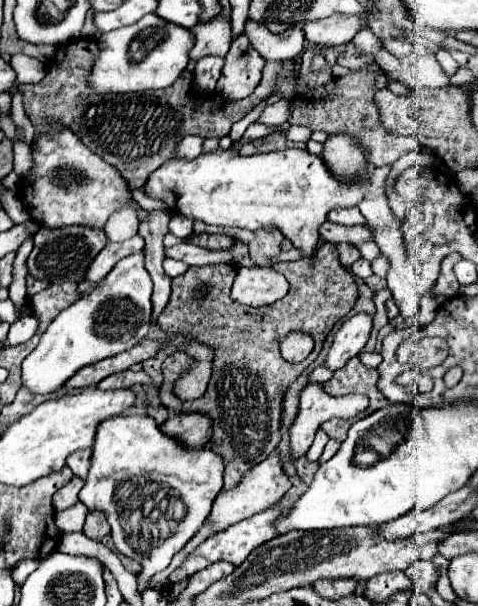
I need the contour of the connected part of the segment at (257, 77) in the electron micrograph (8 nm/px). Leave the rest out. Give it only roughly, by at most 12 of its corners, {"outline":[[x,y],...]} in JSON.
{"outline":[[245,35],[223,59],[217,93],[227,101],[249,97],[265,59]]}

